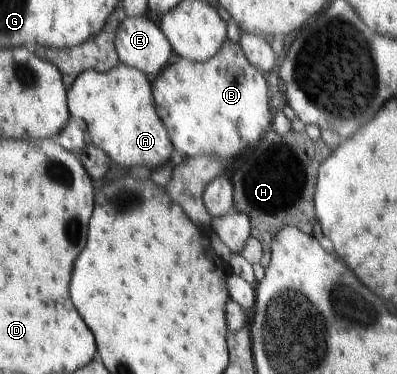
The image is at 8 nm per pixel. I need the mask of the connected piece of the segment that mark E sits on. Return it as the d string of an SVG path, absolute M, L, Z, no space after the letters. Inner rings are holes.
M146 16L125 19L116 33L115 49L119 62L150 75L152 79L175 57L160 27Z

